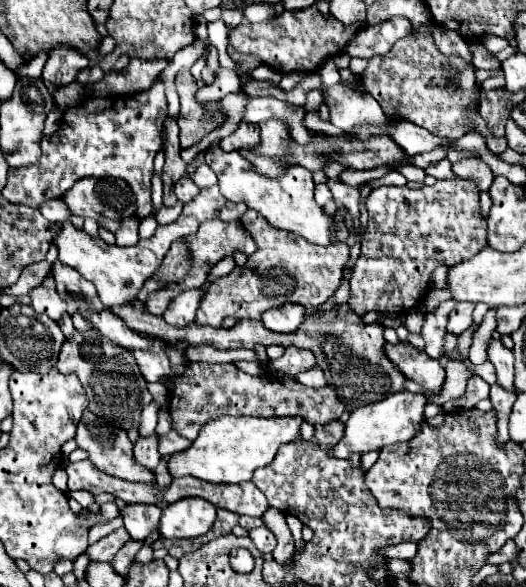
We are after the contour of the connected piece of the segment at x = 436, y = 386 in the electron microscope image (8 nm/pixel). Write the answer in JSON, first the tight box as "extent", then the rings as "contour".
{"extent":[384,342,444,392],"contour":[[[408,342],[398,344],[384,344],[384,354],[406,374],[408,380],[424,384],[426,390],[438,392],[444,382],[444,368],[438,364],[438,360],[426,358],[424,350],[414,348]]]}

